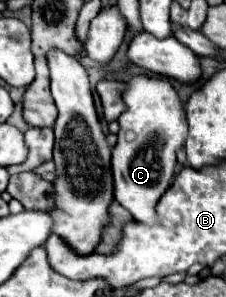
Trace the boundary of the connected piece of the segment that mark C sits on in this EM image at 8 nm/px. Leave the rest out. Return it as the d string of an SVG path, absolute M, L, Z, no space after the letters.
M138 75L126 83L124 103L128 109L118 119L118 143L112 155L114 197L136 221L158 225L160 217L156 213L156 203L174 179L176 151L184 145L188 133L184 105L168 79L148 75Z

